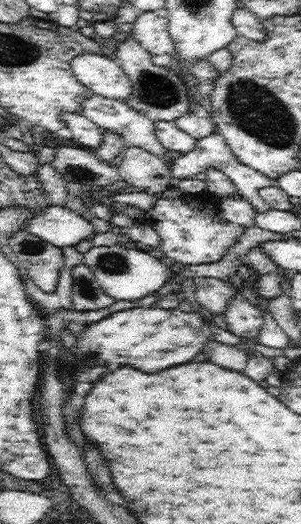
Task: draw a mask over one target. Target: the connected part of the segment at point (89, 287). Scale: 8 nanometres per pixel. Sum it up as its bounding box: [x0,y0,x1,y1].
[71,264,116,310]

